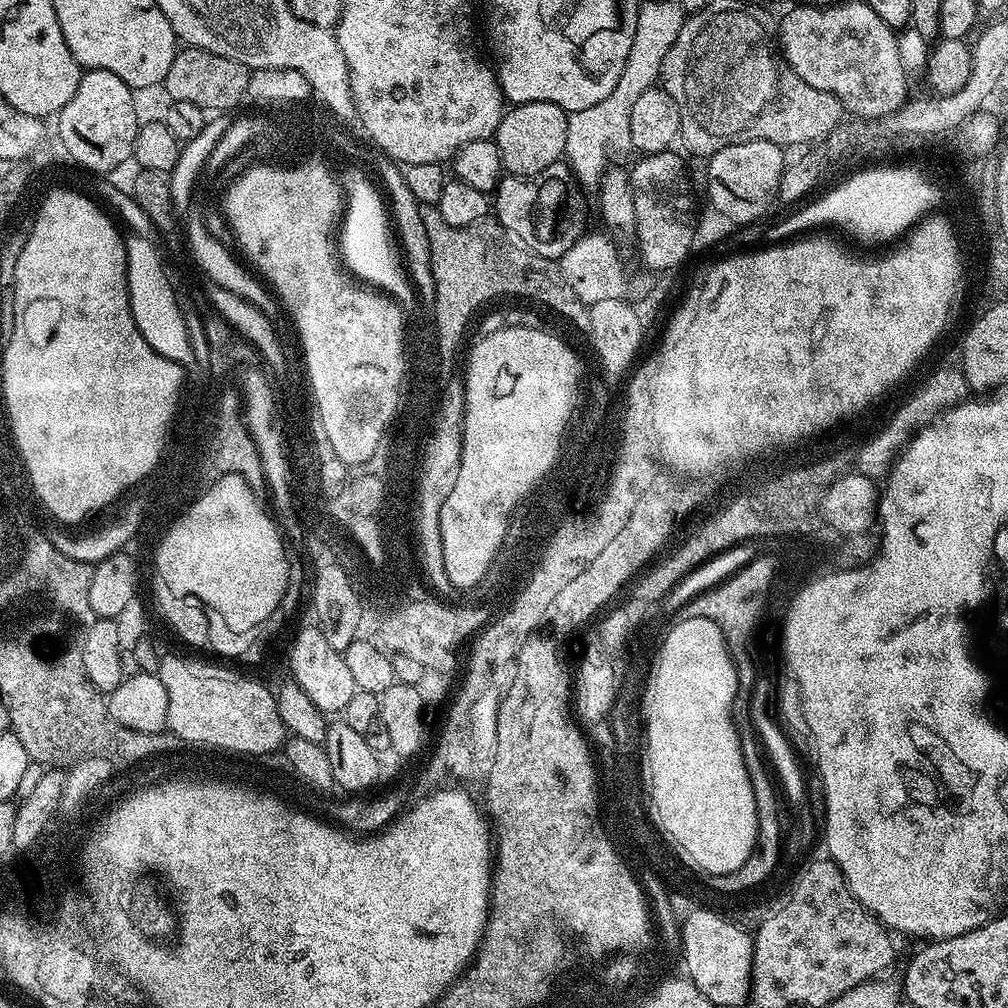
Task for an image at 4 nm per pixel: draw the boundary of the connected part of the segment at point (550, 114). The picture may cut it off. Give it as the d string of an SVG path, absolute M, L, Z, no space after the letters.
M554 102L511 105L498 122L498 130L494 137L505 173L533 176L546 170L546 166L561 163L565 159L568 117L569 113L564 112L562 106L554 106Z

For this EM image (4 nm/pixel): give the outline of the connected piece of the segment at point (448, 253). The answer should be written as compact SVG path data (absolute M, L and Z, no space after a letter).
M421 204L420 205L420 213L422 214L422 226L426 226L426 239L429 242L429 254L430 254L430 266L432 267L433 278L434 278L434 298L435 303L438 306L438 326L446 326L446 336L444 336L444 340L452 340L456 334L465 335L467 331L467 324L475 312L476 307L479 304L484 304L487 300L492 300L495 296L516 296L512 298L523 298L528 302L535 302L538 304L545 304L546 306L555 306L558 310L564 310L564 314L568 314L570 318L574 318L584 330L590 330L591 327L591 319L590 319L590 306L586 305L582 302L582 298L578 298L578 294L574 294L574 290L570 290L570 286L566 286L566 282L562 278L562 274L560 273L559 263L555 260L547 260L546 258L542 258L538 253L531 252L530 249L524 247L523 244L517 242L513 237L508 235L508 231L503 228L495 218L485 218L483 220L479 220L478 222L474 222L470 226L462 226L461 228L455 228L454 226L450 226L450 222L446 222L446 218L442 218L442 214L438 211L435 204Z

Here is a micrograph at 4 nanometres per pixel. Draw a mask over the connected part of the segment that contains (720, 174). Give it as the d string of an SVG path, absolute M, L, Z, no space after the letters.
M765 140L738 142L711 153L707 157L706 181L712 188L708 194L712 206L736 226L759 221L763 217L760 215L775 202L776 195L781 195L784 159L785 149Z

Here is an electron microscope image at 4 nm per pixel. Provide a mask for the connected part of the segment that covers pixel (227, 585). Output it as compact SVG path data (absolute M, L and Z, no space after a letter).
M226 476L216 492L208 492L206 499L200 500L199 506L193 508L192 516L186 516L181 524L176 524L171 534L159 537L160 545L156 548L155 575L162 575L172 588L181 592L204 596L207 603L219 609L226 622L231 622L238 630L252 628L256 620L265 623L287 590L290 556L285 541L280 541L275 522L264 513L260 501L261 497L252 492L242 477Z

